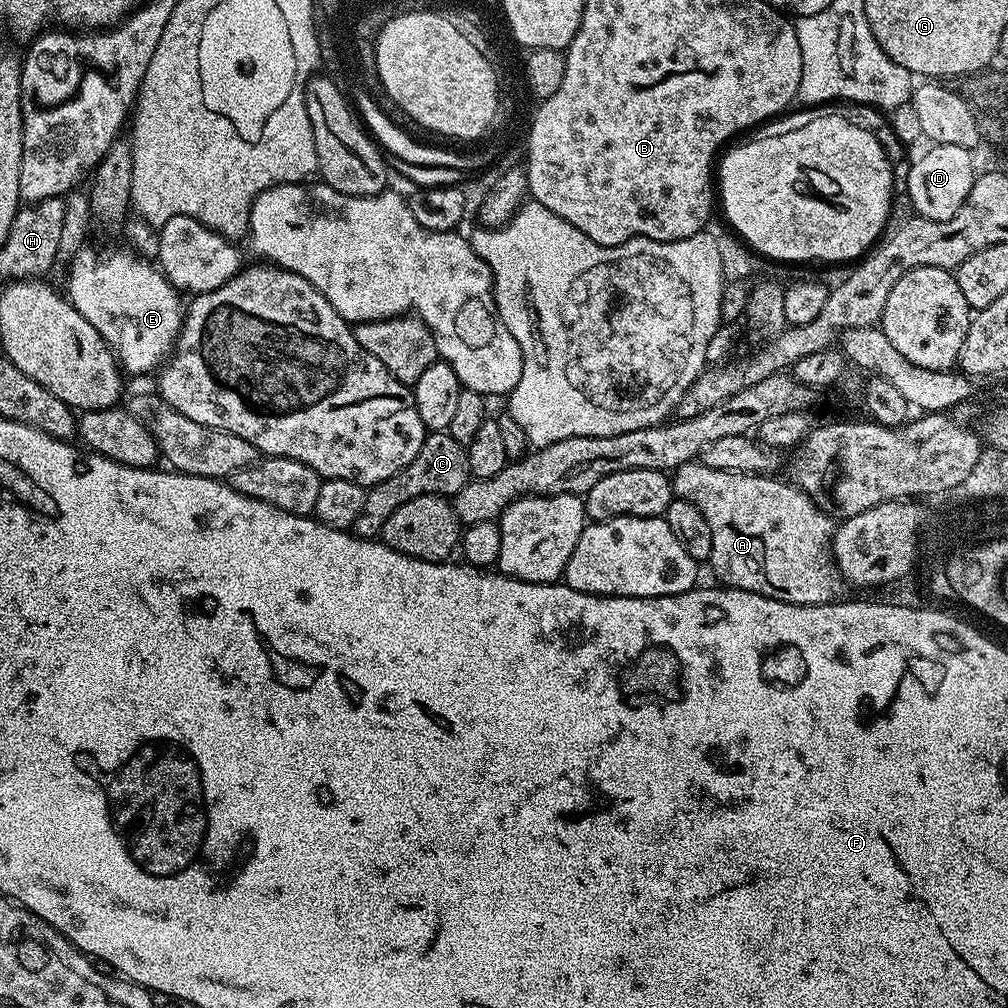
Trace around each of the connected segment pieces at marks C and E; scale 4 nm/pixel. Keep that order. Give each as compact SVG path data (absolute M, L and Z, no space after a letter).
M446 430L429 431L424 437L422 450L418 450L410 466L367 489L362 514L358 514L358 518L352 523L351 531L365 538L379 537L384 531L386 518L390 518L390 514L394 514L398 506L410 502L410 498L422 498L426 494L455 498L458 490L462 490L462 486L466 486L471 479L473 475L467 447L458 443Z
M86 246L72 260L68 272L68 289L66 295L69 302L98 330L98 334L112 349L121 369L125 373L133 372L140 376L143 372L155 373L167 361L176 347L176 339L184 321L185 305L180 304L181 293L172 287L164 273L151 259L145 259L127 247L108 248L99 252L93 246Z

